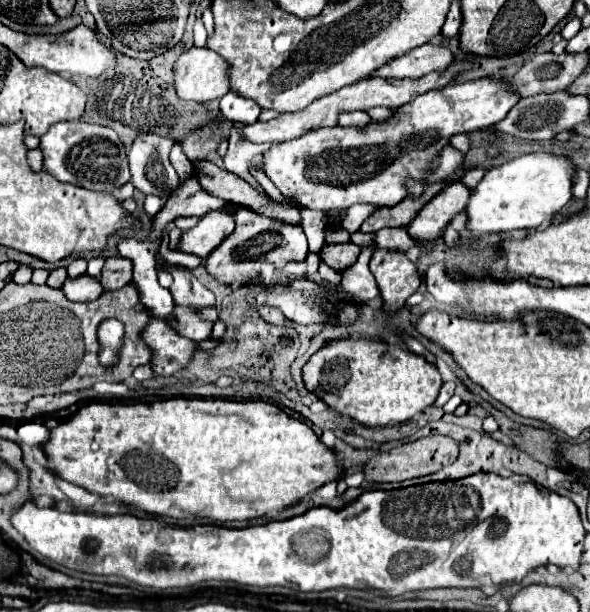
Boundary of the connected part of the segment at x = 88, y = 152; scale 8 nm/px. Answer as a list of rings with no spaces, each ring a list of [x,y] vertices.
[[[80,120],[58,122],[40,138],[38,148],[44,154],[44,170],[60,182],[94,192],[112,192],[130,180],[126,148],[118,134],[108,126],[86,124]]]

